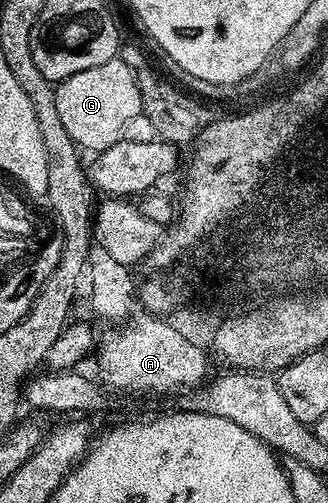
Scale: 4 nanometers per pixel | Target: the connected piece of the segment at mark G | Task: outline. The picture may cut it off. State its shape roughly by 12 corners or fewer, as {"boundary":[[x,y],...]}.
{"boundary":[[116,58],[55,88],[65,130],[98,154],[144,115]]}

